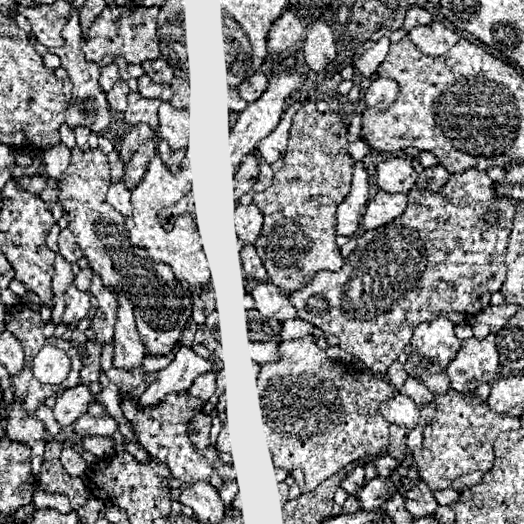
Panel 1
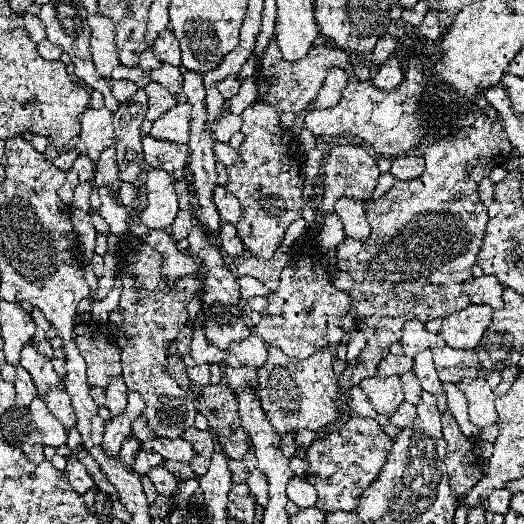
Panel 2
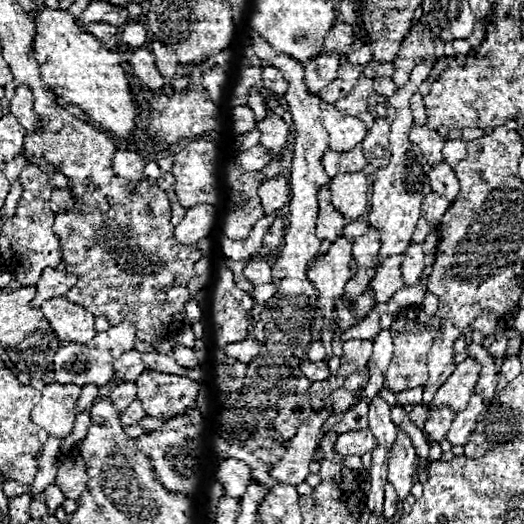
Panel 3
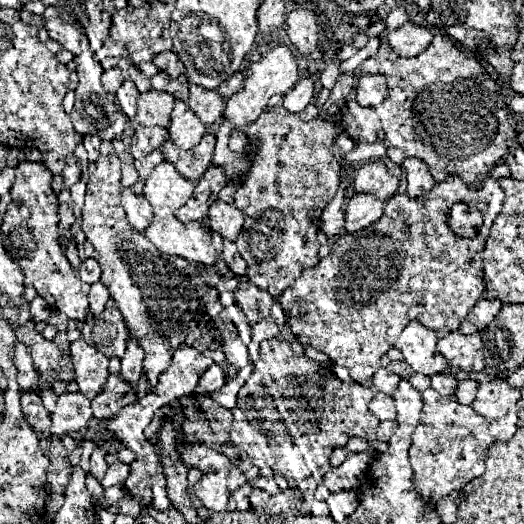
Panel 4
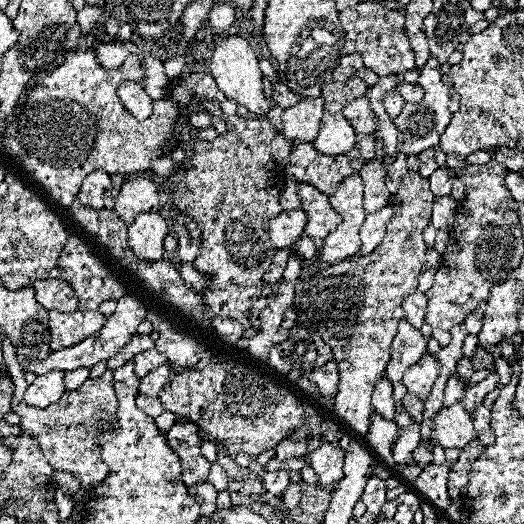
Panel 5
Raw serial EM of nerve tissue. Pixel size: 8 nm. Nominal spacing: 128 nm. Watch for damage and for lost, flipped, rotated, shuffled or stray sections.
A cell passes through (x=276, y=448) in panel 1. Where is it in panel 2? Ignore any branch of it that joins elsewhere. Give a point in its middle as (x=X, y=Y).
(x=296, y=394)

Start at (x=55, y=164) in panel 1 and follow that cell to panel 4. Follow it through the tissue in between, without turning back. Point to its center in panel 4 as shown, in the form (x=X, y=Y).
(x=73, y=173)

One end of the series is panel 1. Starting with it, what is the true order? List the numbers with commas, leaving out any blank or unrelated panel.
1, 4, 5, 2, 3

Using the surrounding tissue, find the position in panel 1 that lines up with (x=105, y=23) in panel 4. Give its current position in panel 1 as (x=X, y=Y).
(x=96, y=24)

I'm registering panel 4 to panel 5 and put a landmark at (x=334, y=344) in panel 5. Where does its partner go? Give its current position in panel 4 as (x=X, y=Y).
(x=179, y=333)

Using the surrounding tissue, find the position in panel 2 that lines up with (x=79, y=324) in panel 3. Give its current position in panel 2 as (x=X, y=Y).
(x=455, y=323)

